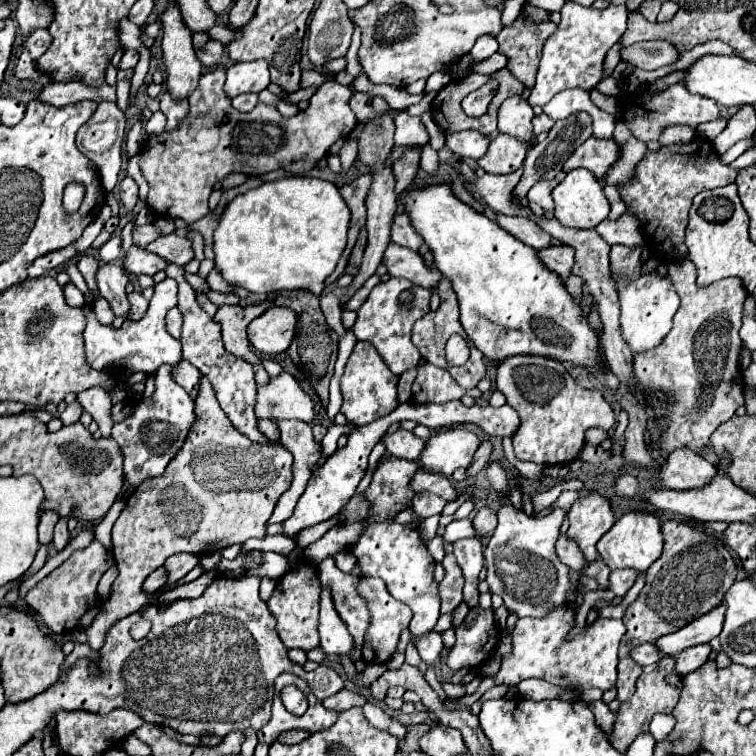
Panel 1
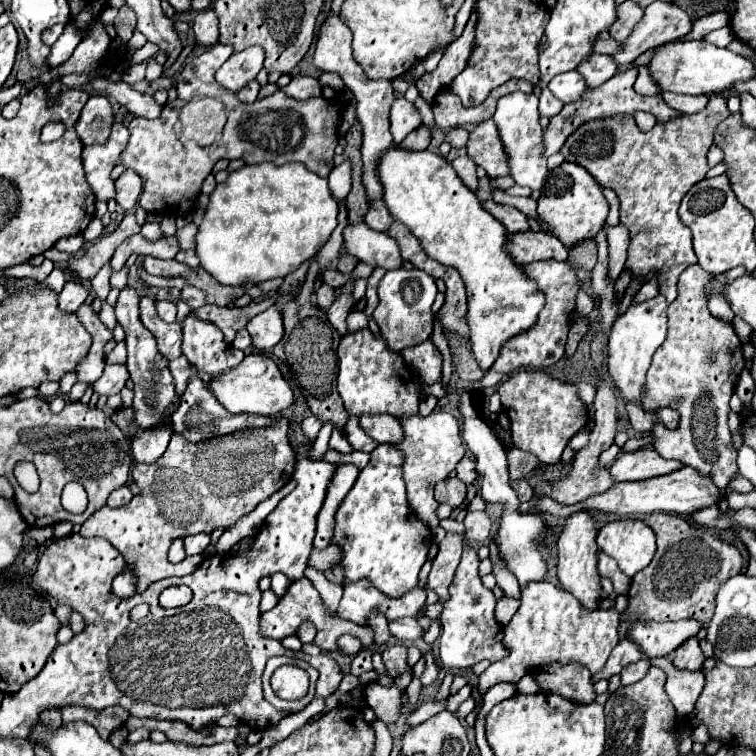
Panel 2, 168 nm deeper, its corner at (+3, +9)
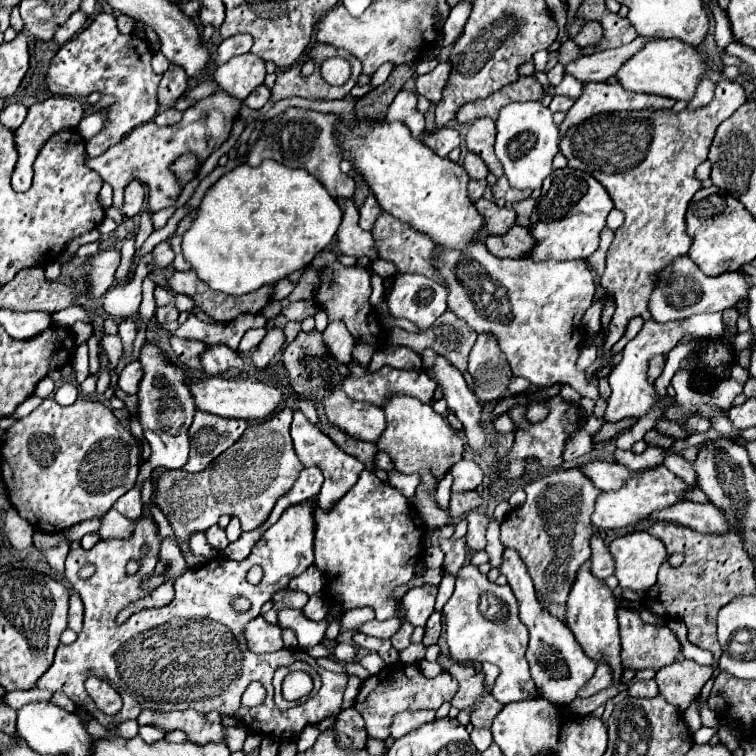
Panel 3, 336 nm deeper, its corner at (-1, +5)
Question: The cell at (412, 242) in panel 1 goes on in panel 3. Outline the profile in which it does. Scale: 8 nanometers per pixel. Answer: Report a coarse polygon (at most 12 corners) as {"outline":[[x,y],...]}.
{"outline":[[372,194],[360,206],[360,228],[370,230],[382,208]]}

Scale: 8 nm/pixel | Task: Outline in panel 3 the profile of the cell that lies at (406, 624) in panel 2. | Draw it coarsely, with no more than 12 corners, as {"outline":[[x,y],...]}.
{"outline":[[370,620],[356,628],[366,636],[390,638],[398,632],[400,620]]}

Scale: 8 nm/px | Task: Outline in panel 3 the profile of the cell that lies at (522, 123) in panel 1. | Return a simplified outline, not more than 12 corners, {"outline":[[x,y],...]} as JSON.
{"outline":[[540,102],[496,120],[496,156],[512,188],[540,190],[558,126]]}

